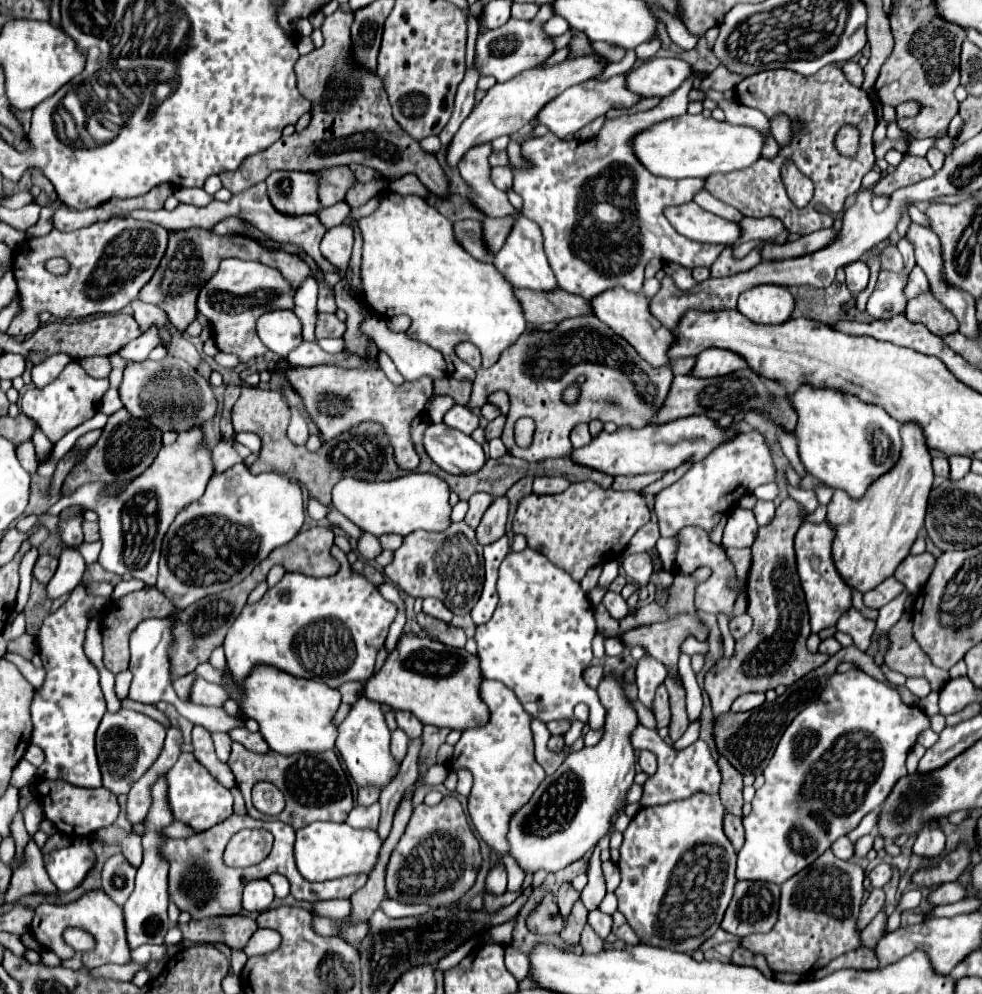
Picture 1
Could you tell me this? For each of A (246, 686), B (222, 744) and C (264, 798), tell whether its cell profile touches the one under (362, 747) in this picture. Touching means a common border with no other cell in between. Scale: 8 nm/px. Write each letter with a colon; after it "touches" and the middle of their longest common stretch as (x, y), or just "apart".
A: touches (335, 737)
B: apart
C: apart

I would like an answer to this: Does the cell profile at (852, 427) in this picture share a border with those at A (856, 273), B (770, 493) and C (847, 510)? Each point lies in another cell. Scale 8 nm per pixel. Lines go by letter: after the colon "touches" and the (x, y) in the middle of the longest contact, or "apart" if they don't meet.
A: apart
B: apart
C: touches (877, 478)

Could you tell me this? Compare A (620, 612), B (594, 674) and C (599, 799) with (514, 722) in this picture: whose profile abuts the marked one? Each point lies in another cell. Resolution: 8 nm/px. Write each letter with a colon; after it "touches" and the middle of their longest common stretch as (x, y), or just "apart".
A: apart
B: apart
C: touches (509, 824)

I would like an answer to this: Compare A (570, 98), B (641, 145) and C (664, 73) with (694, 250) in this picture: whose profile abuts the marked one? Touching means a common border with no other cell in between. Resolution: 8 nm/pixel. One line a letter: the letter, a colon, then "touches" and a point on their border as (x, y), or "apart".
A: touches (556, 135)
B: touches (642, 163)
C: touches (679, 85)

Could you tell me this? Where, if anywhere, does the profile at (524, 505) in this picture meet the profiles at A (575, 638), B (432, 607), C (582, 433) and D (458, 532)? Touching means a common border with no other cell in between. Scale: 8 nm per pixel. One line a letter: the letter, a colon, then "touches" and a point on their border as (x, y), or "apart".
A: touches (553, 564)
B: apart
C: apart
D: apart

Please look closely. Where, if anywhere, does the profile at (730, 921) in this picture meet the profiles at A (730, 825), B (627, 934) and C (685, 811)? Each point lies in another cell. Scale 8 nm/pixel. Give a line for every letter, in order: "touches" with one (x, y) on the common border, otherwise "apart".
A: apart
B: apart
C: touches (728, 904)

